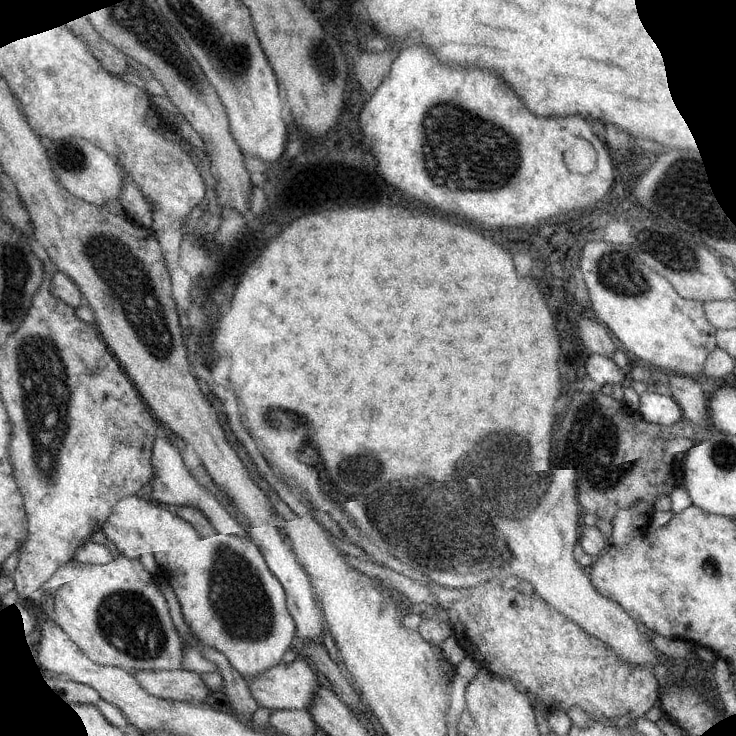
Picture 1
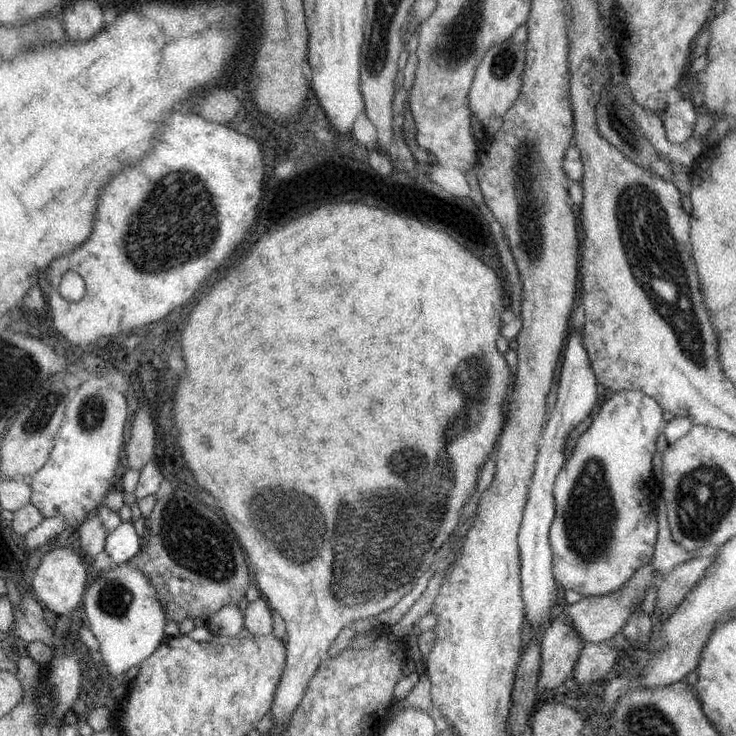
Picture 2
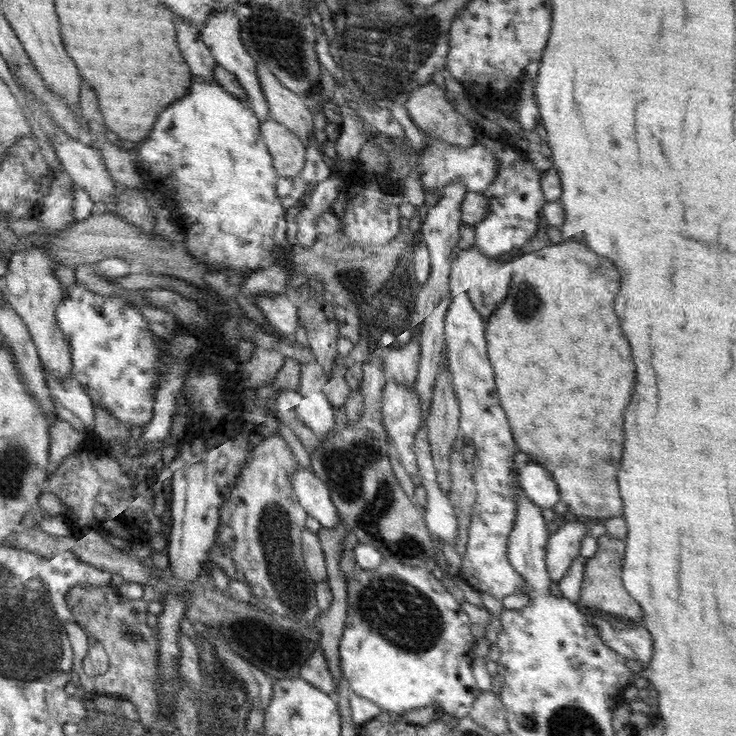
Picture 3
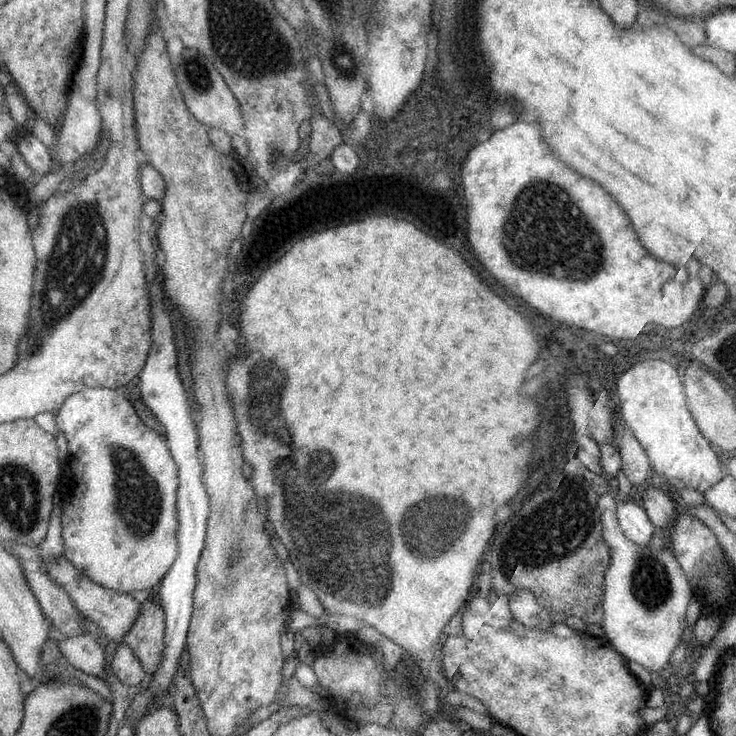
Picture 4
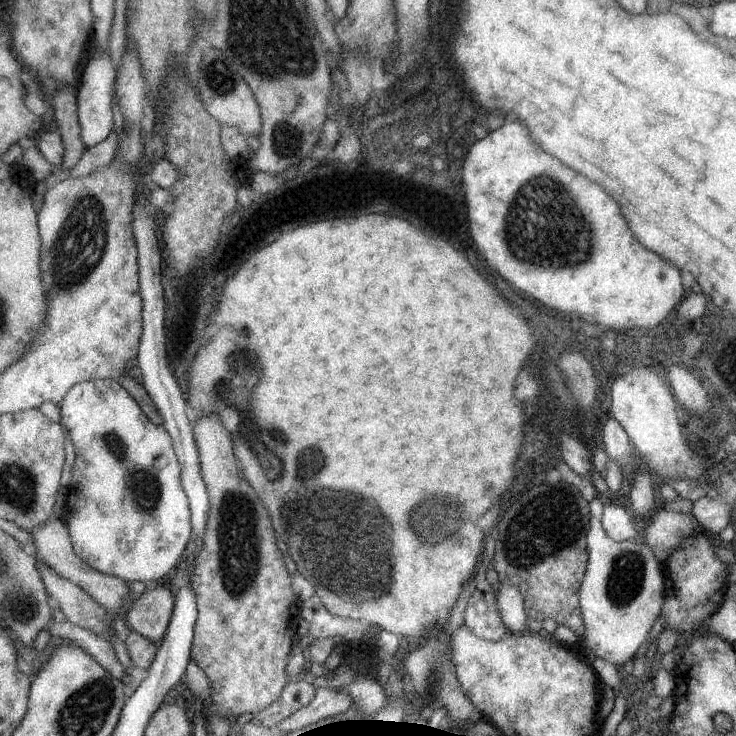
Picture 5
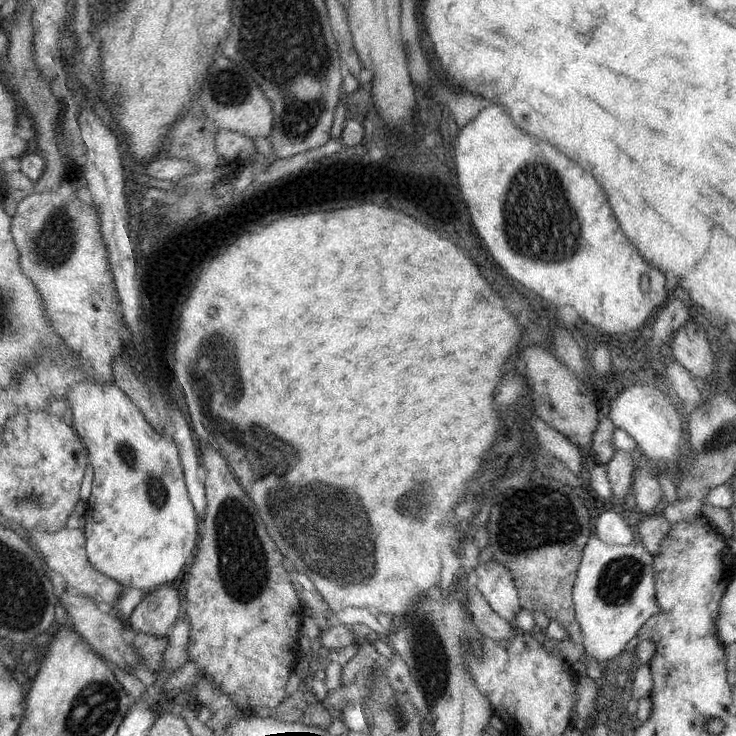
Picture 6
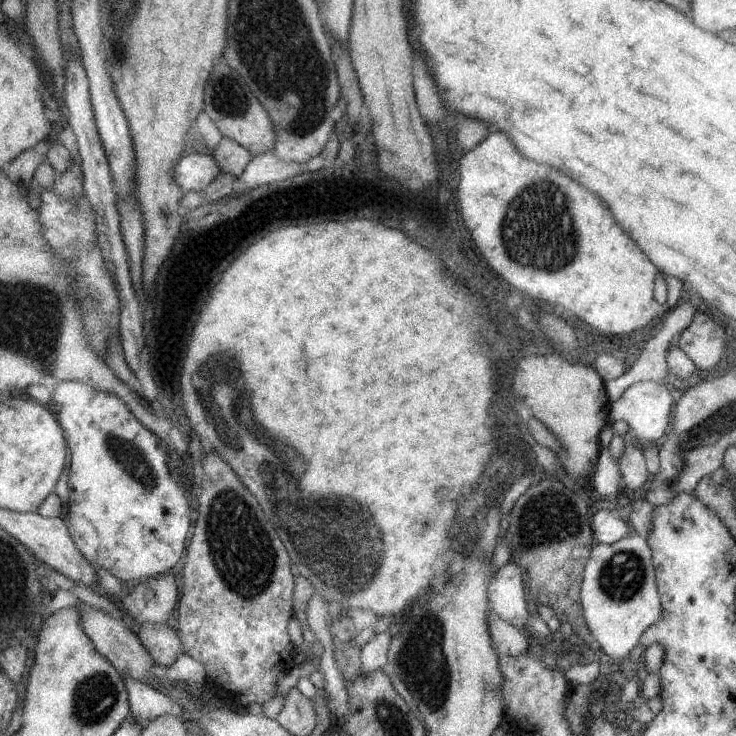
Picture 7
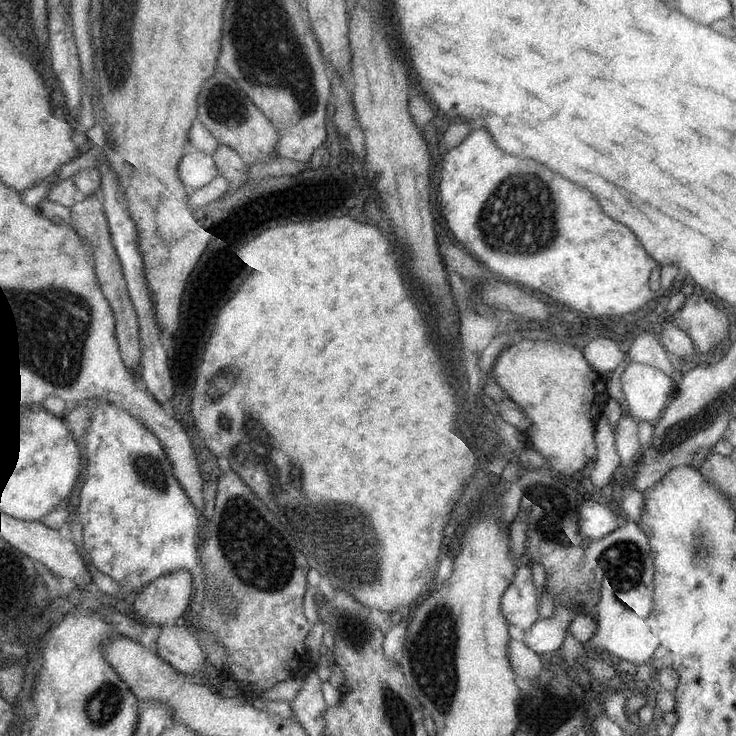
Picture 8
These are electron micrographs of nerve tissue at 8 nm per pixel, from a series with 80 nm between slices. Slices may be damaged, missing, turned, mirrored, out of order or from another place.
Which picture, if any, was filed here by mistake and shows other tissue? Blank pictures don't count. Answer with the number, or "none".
3

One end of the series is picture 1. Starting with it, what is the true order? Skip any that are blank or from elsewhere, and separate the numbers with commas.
1, 2, 4, 5, 6, 7, 8

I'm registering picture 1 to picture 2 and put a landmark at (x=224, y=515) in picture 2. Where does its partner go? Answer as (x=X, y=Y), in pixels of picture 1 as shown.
(x=545, y=438)

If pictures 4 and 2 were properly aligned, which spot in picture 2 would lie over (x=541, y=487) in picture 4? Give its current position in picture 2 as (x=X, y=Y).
(x=189, y=485)

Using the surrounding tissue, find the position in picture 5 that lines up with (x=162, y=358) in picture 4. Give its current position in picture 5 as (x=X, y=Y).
(x=158, y=346)

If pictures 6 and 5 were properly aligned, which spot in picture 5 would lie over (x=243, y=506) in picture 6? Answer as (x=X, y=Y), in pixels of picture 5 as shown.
(x=245, y=497)

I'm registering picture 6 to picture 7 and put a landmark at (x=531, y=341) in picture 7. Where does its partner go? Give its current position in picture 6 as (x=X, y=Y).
(x=529, y=337)

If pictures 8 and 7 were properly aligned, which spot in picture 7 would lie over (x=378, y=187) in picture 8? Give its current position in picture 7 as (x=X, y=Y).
(x=393, y=194)

